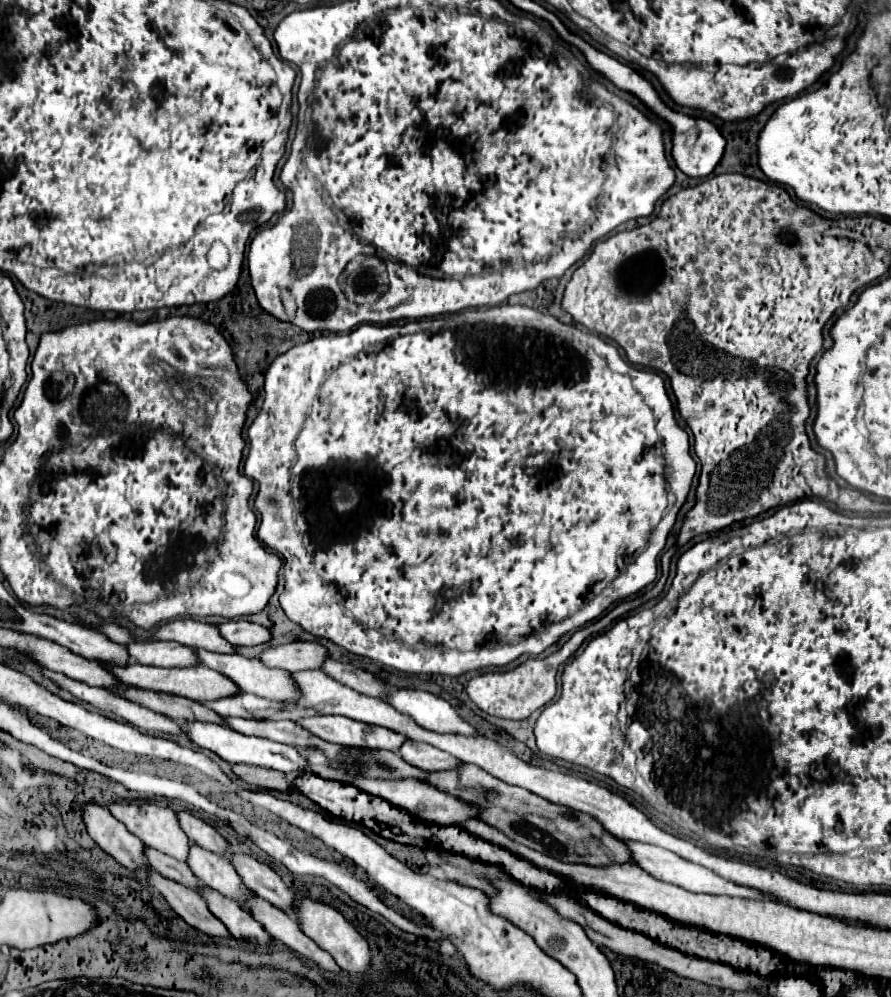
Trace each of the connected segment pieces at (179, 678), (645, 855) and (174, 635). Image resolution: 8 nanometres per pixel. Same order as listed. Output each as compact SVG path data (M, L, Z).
M135 664L135 666L129 666L129 668L113 668L113 666L107 666L121 682L129 684L129 686L137 686L141 690L153 690L153 692L165 692L165 694L175 694L175 696L183 696L183 698L189 698L189 700L195 700L195 702L211 702L211 700L221 700L221 698L227 698L227 696L237 696L241 690L239 686L207 668L207 666L197 666L197 668L157 668L157 666L141 666L141 664Z
M623 840L623 844L629 846L629 852L633 856L633 864L643 868L645 872L649 872L653 878L661 880L661 882L669 882L675 884L679 888L685 888L689 892L703 892L703 894L729 894L729 896L741 896L741 898L761 898L761 900L771 900L767 896L761 896L761 892L753 892L751 888L741 888L729 880L721 880L717 874L701 868L699 864L691 864L689 860L679 858L677 854L659 848L659 846L651 846L651 844L641 844L635 840Z
M179 618L179 620L173 620L165 626L161 626L155 632L155 640L173 640L173 642L181 642L185 646L205 648L209 652L221 652L221 654L235 652L235 646L229 644L221 636L221 632L215 624L197 622L193 618Z

